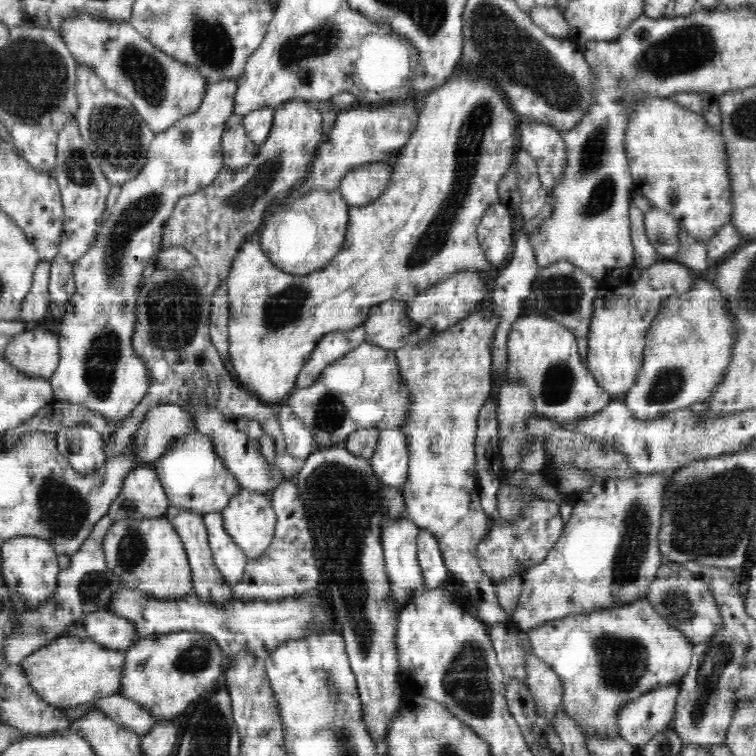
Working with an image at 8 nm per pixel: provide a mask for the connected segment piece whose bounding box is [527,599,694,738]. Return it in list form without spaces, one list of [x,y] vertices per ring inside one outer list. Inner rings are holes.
[[[646,599],[614,610],[573,614],[527,631],[531,650],[550,666],[563,686],[562,707],[585,736],[618,738],[620,710],[662,685],[679,684],[693,658],[693,646]]]

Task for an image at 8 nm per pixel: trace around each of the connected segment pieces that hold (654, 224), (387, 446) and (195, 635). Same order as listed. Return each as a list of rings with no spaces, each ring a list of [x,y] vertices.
[[[656,207],[644,212],[645,233],[660,258],[670,259],[678,252],[681,227],[676,218]]]
[[[399,427],[381,430],[379,442],[370,459],[374,476],[382,485],[401,488],[408,476],[408,442]]]
[[[178,631],[154,635],[126,650],[123,676],[116,692],[138,702],[156,720],[168,721],[212,690],[225,674],[227,664],[228,657],[206,633]]]

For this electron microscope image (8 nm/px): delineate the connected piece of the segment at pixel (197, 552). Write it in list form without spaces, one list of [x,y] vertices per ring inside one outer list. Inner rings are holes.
[[[171,506],[167,510],[165,517],[170,521],[170,525],[176,529],[180,539],[182,539],[191,568],[194,593],[206,603],[229,603],[232,601],[233,590],[214,564],[212,549],[208,544],[208,531],[202,520],[203,514],[184,509],[184,507]]]

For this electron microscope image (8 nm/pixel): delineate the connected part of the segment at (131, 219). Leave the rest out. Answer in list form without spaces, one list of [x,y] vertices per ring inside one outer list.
[[[230,79],[207,86],[204,98],[196,112],[181,118],[168,130],[156,133],[150,143],[146,164],[136,178],[121,186],[120,194],[106,224],[97,234],[92,246],[73,262],[76,291],[64,307],[64,314],[57,325],[59,363],[51,376],[54,399],[80,404],[101,414],[108,422],[118,424],[130,416],[150,388],[148,367],[138,357],[132,346],[132,334],[136,326],[137,296],[150,262],[161,250],[166,222],[176,204],[186,196],[210,186],[225,168],[223,165],[223,132],[226,122],[234,113],[237,80]]]

